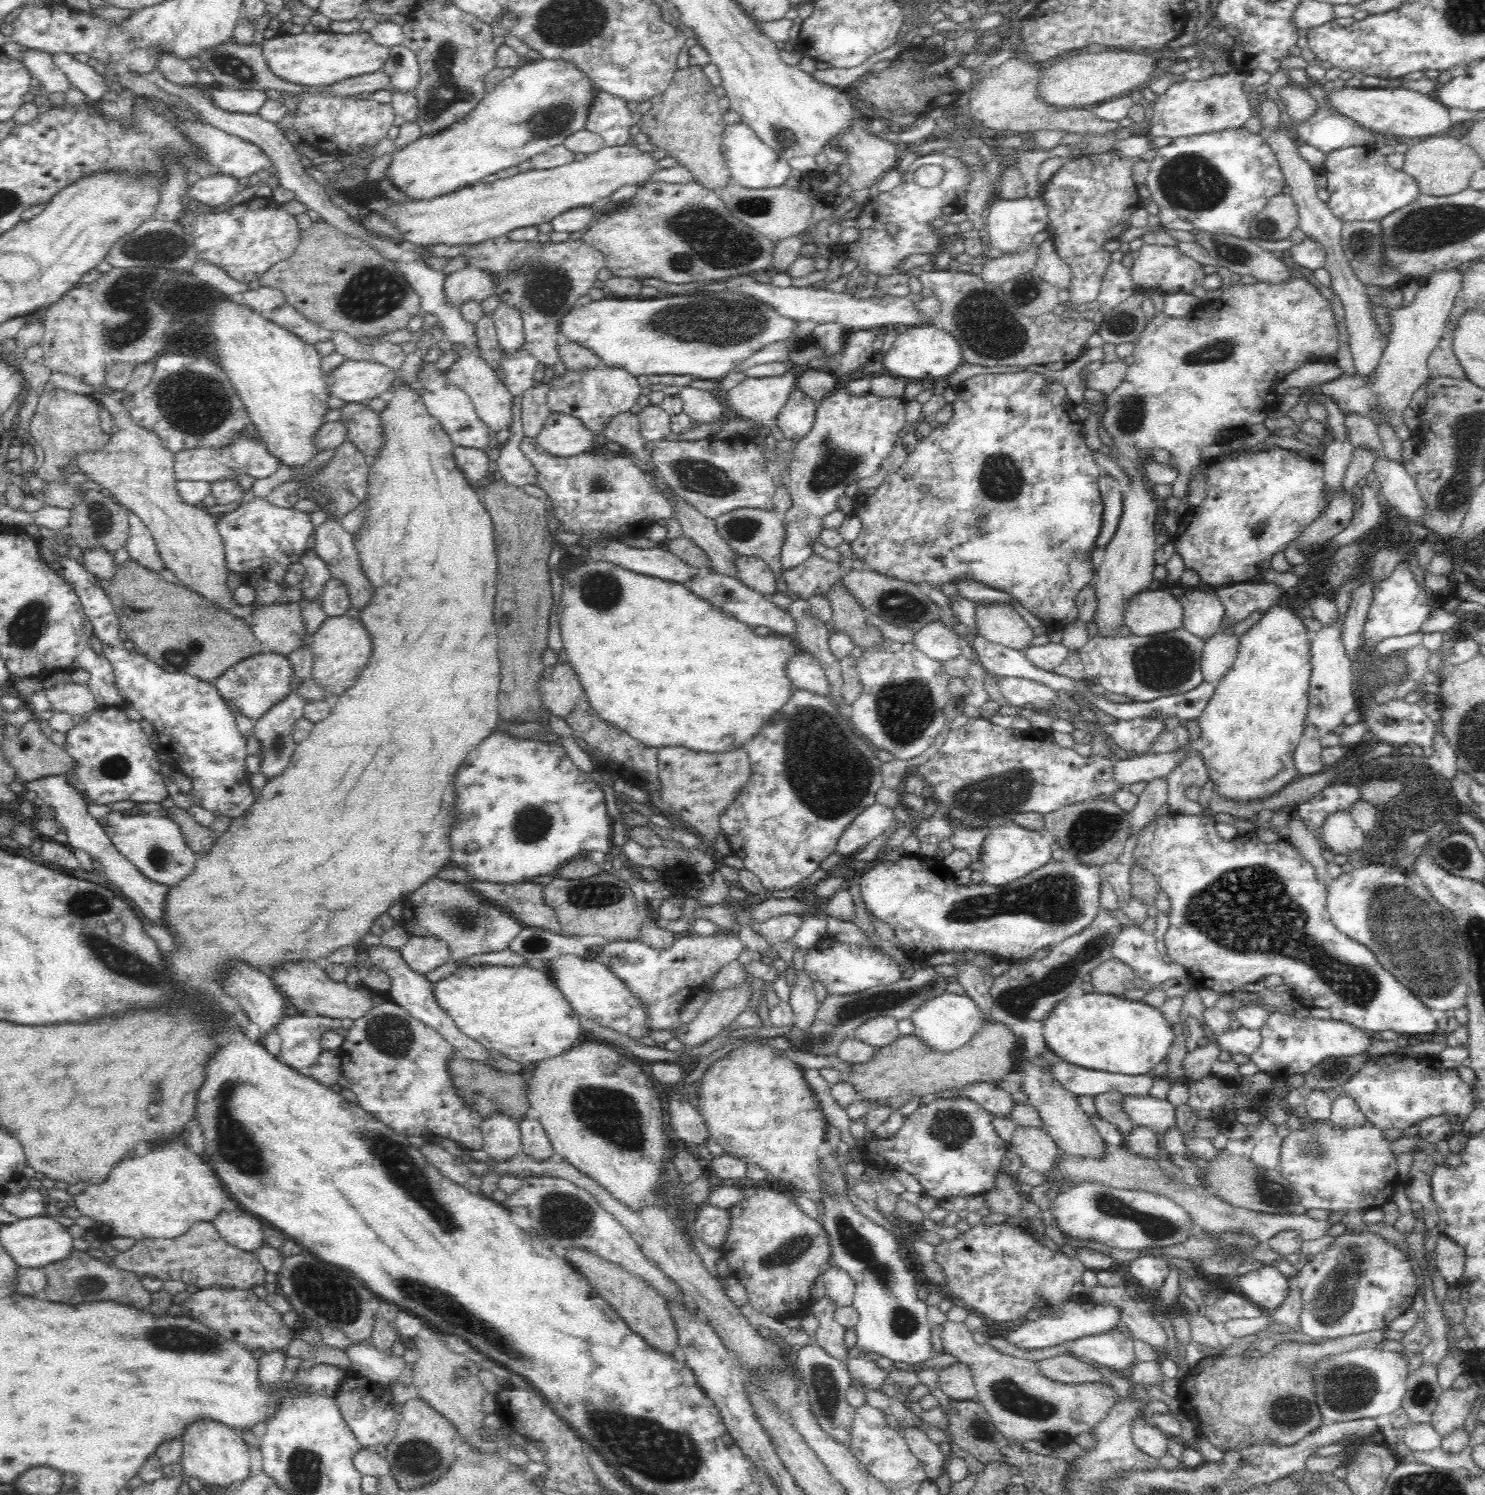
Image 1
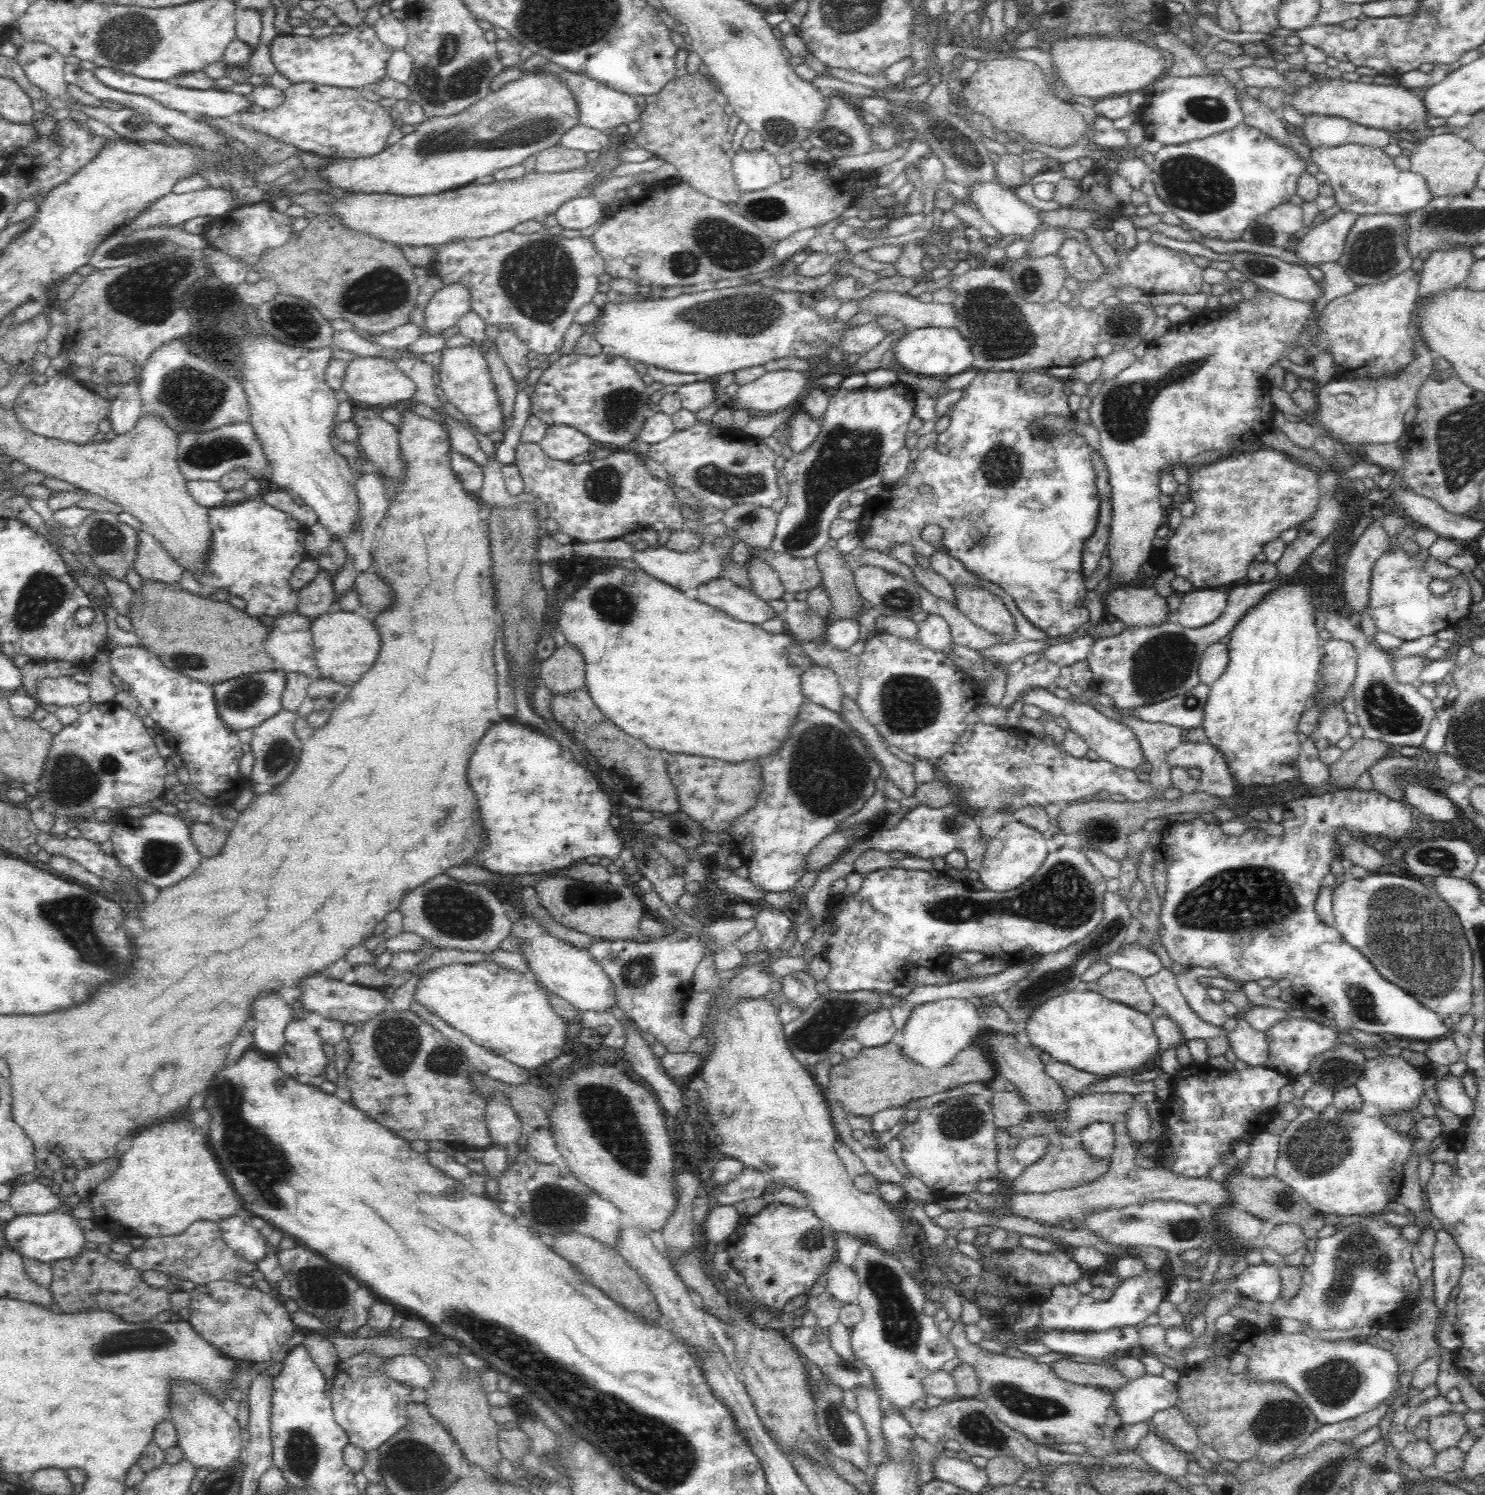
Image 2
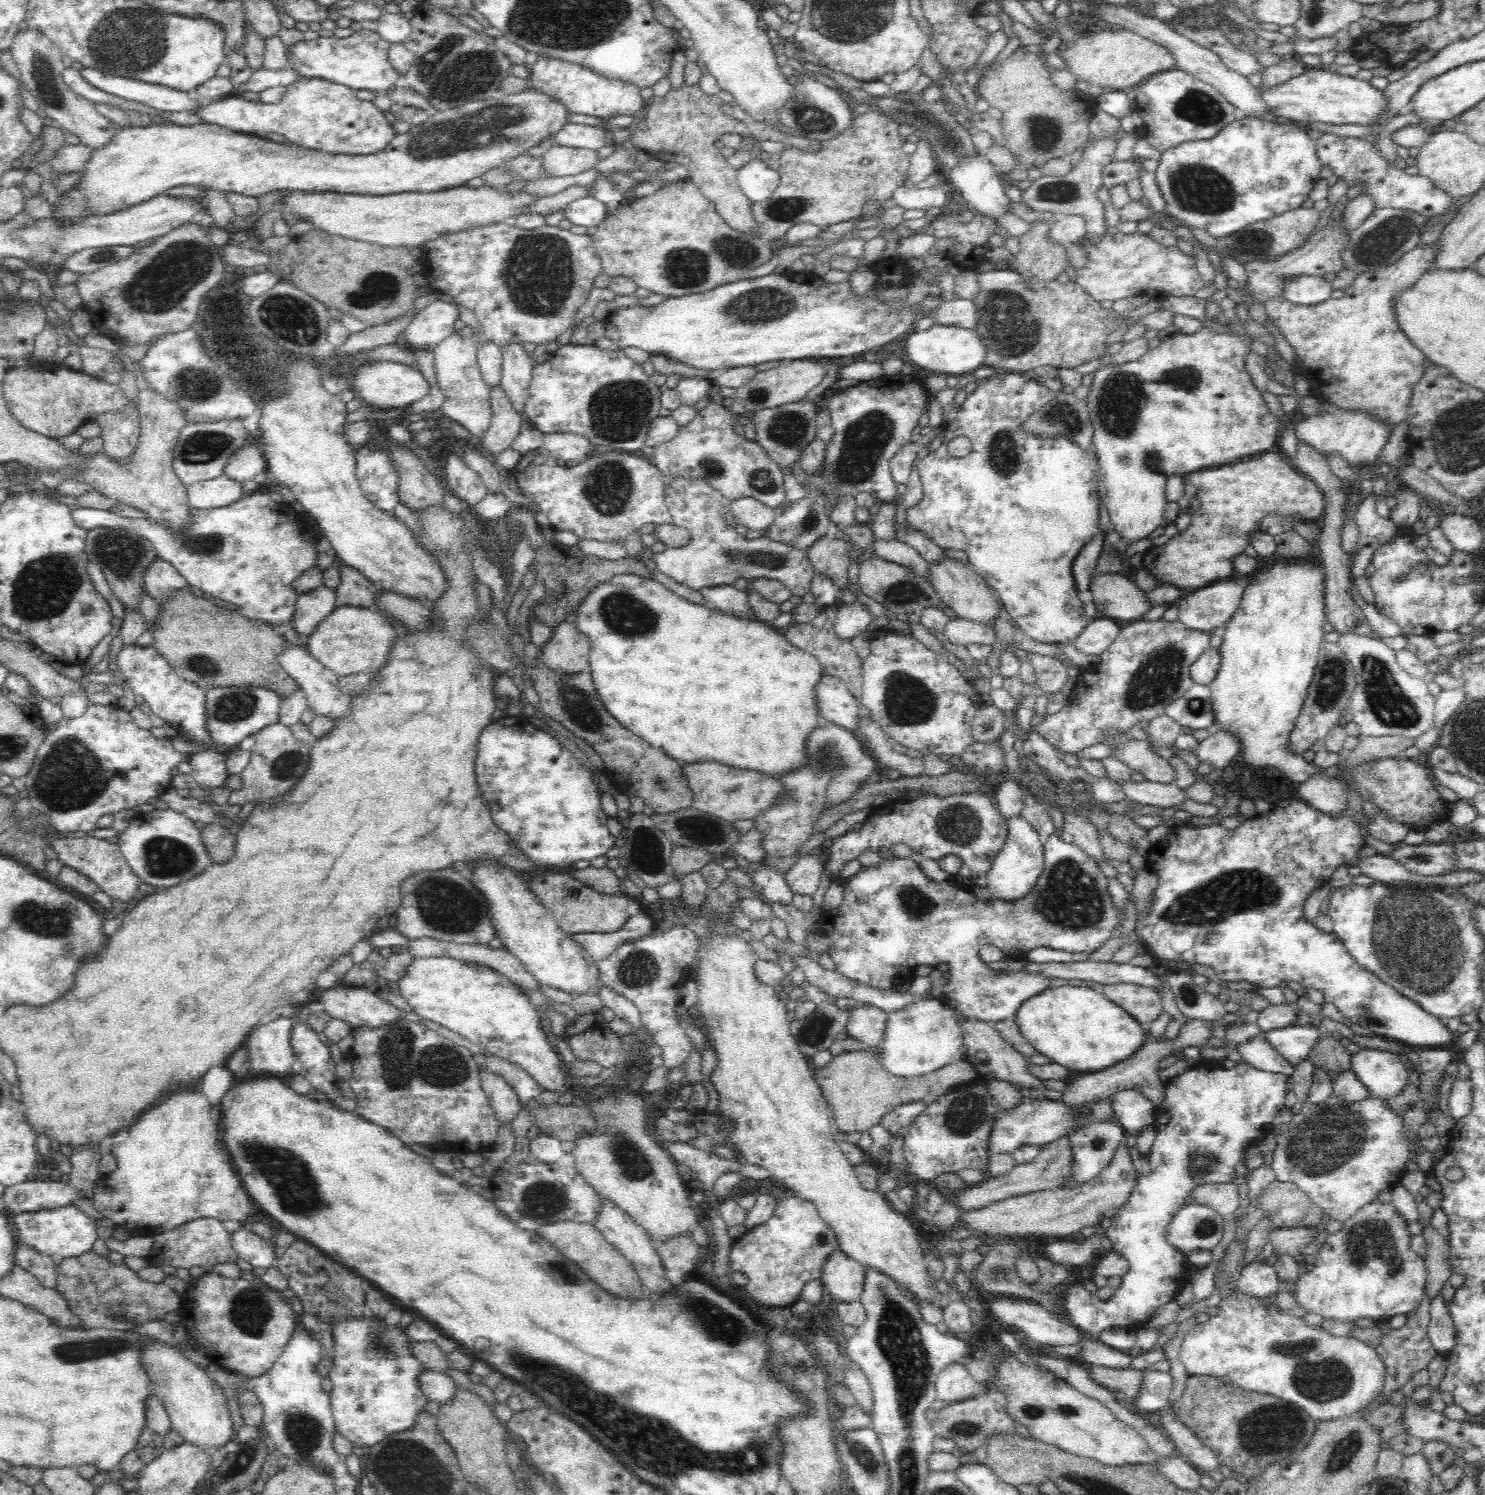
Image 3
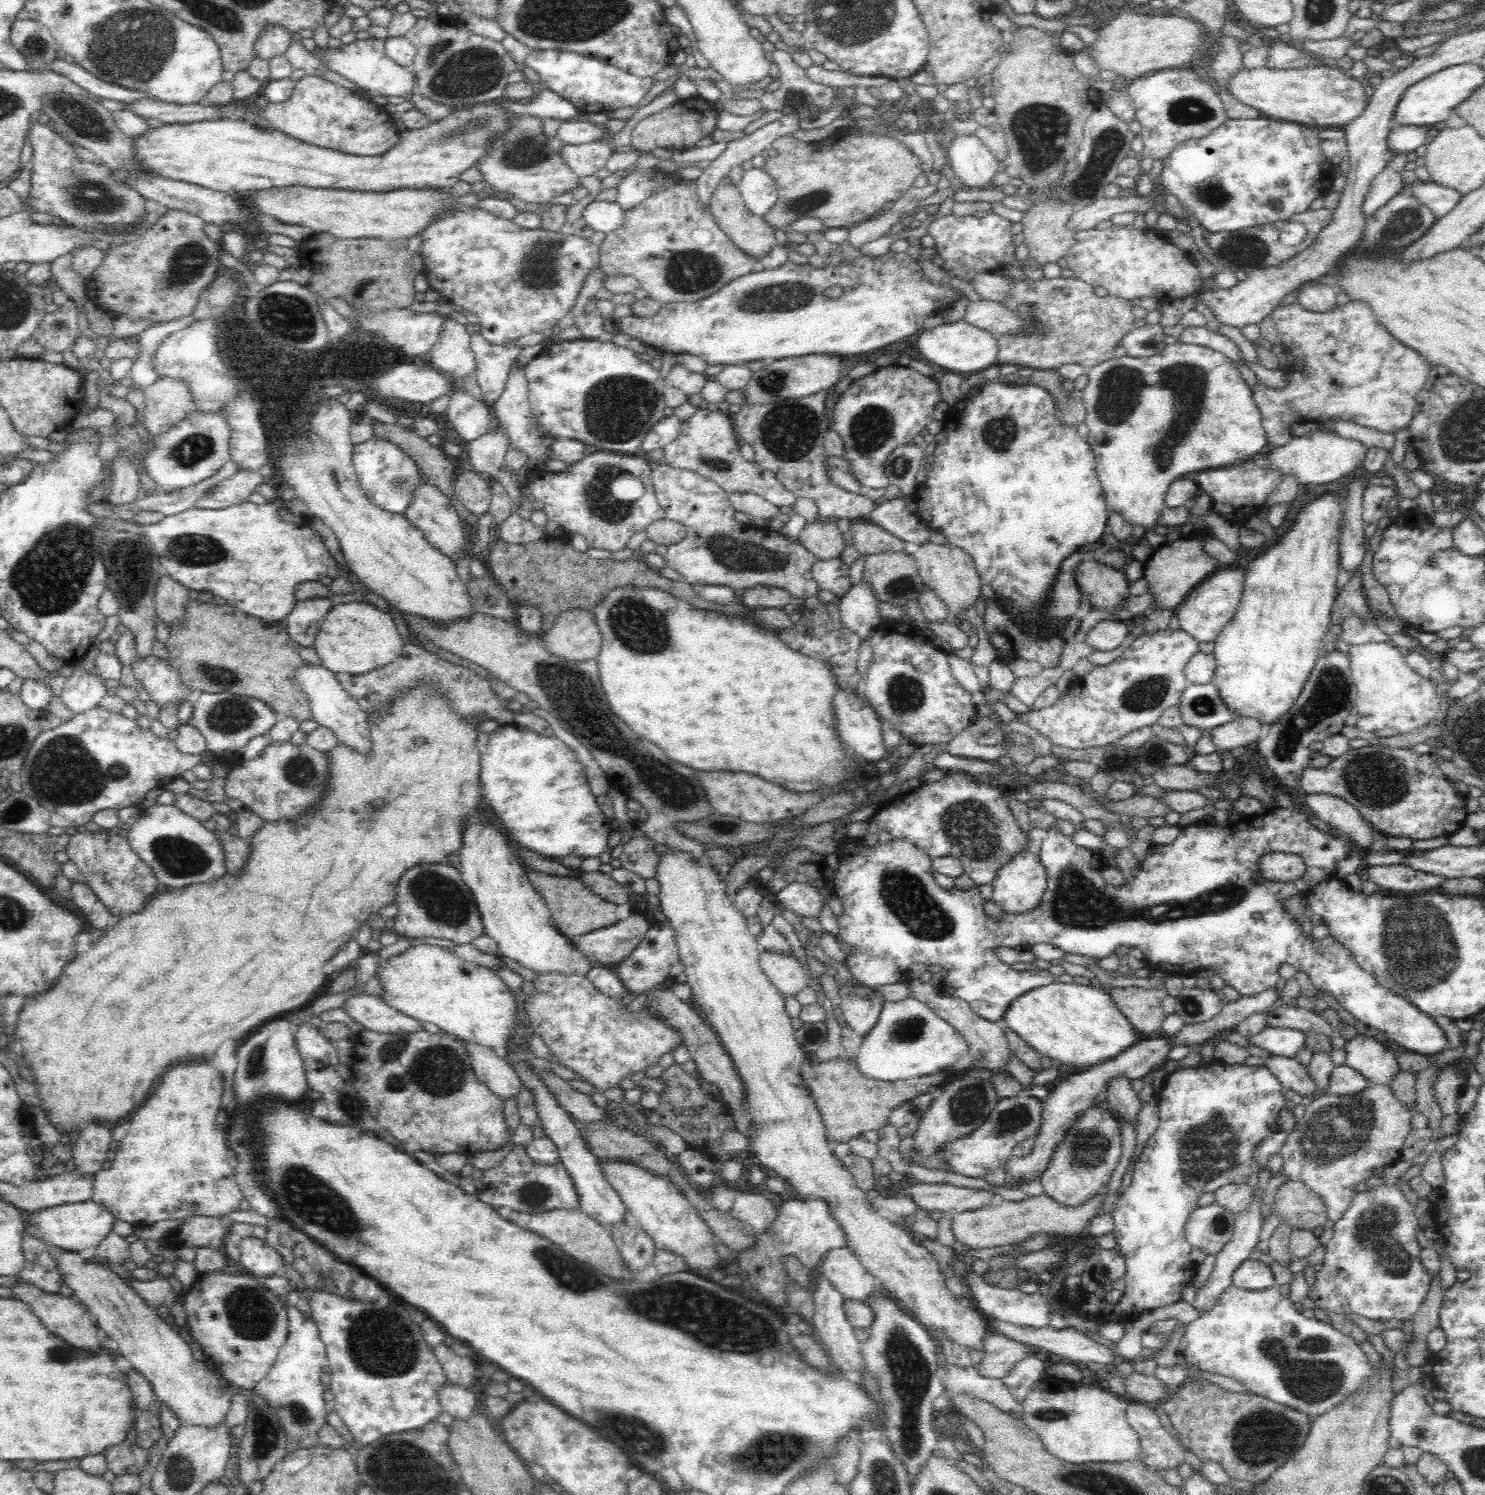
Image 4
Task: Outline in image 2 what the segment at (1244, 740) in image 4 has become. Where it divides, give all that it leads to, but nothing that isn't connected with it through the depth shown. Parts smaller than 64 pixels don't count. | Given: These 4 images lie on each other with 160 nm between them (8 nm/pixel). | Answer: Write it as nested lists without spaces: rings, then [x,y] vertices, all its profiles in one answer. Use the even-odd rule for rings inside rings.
[[[1209,742],[1180,743],[1164,758],[1170,768],[1200,768],[1200,791],[1218,798],[1235,793],[1235,782],[1230,775],[1224,755]]]

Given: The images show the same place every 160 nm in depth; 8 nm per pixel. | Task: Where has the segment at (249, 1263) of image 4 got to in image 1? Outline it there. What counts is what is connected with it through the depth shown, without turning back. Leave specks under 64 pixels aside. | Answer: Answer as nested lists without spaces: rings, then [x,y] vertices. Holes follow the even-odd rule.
[[[220,1210],[212,1224],[228,1245],[245,1252],[256,1252],[264,1245],[262,1224],[258,1218],[244,1210]]]

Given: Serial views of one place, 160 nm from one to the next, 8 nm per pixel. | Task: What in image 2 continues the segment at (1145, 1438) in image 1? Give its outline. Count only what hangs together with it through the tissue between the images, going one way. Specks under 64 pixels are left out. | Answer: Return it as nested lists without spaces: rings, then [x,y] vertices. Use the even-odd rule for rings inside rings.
[[[1148,1431],[1140,1438],[1135,1446],[1135,1451],[1160,1472],[1170,1476],[1184,1476],[1186,1474],[1186,1462],[1189,1455],[1178,1451],[1177,1448],[1162,1440],[1157,1434]]]

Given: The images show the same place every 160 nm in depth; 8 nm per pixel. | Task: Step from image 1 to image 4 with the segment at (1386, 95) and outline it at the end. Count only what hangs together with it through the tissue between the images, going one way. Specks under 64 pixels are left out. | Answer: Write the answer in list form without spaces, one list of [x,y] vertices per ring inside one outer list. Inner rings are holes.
[[[1315,63],[1304,68],[1275,71],[1266,66],[1252,70],[1244,67],[1229,81],[1232,95],[1260,110],[1264,116],[1324,129],[1344,128],[1364,112],[1370,101],[1360,79],[1335,66],[1318,66]]]

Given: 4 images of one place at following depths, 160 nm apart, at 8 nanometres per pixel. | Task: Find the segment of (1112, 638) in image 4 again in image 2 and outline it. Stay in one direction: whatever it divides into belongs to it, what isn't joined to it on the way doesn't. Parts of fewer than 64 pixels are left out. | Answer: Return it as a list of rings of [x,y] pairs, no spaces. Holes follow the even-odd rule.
[[[1082,635],[1069,642],[1062,641],[1051,645],[1038,653],[1040,653],[1040,658],[1046,659],[1048,662],[1052,661],[1060,668],[1071,667],[1075,662],[1085,660],[1094,640],[1092,636]]]

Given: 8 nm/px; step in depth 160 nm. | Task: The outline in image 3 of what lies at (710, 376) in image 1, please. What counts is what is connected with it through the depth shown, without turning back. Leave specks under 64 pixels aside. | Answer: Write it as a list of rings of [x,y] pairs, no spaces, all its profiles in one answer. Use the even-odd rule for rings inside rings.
[[[901,256],[892,257],[890,259],[884,259],[881,262],[872,266],[872,269],[877,274],[876,284],[872,287],[870,294],[866,296],[866,300],[859,300],[851,292],[851,284],[849,282],[844,282],[843,284],[828,284],[824,279],[815,279],[815,280],[806,280],[806,282],[794,282],[794,274],[784,274],[779,275],[776,273],[770,273],[763,277],[754,278],[754,279],[740,279],[740,281],[732,282],[726,284],[725,286],[720,286],[714,288],[713,290],[702,292],[702,293],[693,293],[688,294],[682,297],[670,297],[668,300],[662,302],[658,305],[652,305],[649,308],[646,308],[639,303],[630,308],[617,308],[614,310],[614,313],[611,316],[608,316],[608,319],[605,321],[605,336],[610,339],[616,346],[618,350],[624,351],[626,348],[637,348],[651,356],[664,356],[669,360],[674,360],[675,362],[680,362],[686,364],[694,369],[702,369],[711,372],[711,378],[717,373],[732,368],[740,367],[756,367],[760,364],[766,362],[772,362],[774,360],[786,360],[786,362],[792,361],[802,361],[804,358],[836,358],[836,356],[856,356],[856,354],[862,354],[862,352],[872,352],[872,348],[878,348],[878,346],[884,346],[888,342],[892,342],[894,338],[898,338],[900,334],[904,332],[910,332],[915,323],[920,317],[919,312],[921,310],[920,304],[913,304],[906,306],[897,314],[896,312],[891,312],[888,305],[891,302],[878,302],[877,297],[881,294],[881,291],[885,288],[894,288],[894,287],[903,287],[909,283],[907,280],[911,274],[911,269],[908,265],[904,265],[904,260]]]

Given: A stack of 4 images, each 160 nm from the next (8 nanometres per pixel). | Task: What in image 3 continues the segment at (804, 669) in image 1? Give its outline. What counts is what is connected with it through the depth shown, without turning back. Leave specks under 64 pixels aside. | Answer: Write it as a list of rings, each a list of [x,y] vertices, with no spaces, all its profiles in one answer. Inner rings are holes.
[[[822,674],[816,682],[818,724],[833,722],[842,728],[858,728],[858,702],[843,680],[831,674]]]

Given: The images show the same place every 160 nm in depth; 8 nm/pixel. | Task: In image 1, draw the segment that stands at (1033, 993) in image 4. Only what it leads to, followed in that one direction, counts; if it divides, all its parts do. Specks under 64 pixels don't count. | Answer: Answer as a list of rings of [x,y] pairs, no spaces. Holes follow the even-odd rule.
[[[1084,993],[1080,997],[1068,997],[1059,1002],[1046,1018],[1043,1035],[1048,1049],[1062,1061],[1082,1068],[1138,1076],[1151,1074],[1156,1064],[1167,1060],[1177,1029],[1164,1018],[1159,1008],[1142,1000],[1128,1000],[1111,994]]]

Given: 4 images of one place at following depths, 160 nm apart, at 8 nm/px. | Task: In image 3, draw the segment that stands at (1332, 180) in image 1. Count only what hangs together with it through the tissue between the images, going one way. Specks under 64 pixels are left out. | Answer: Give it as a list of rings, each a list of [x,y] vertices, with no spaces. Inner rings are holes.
[[[1324,133],[1315,141],[1316,156],[1320,166],[1332,170],[1336,178],[1343,180],[1349,186],[1362,184],[1362,195],[1370,195],[1374,201],[1374,208],[1395,208],[1405,211],[1414,211],[1422,216],[1430,217],[1440,214],[1448,204],[1450,198],[1442,189],[1432,185],[1428,177],[1423,177],[1416,172],[1407,173],[1388,162],[1384,155],[1365,137],[1340,137]]]

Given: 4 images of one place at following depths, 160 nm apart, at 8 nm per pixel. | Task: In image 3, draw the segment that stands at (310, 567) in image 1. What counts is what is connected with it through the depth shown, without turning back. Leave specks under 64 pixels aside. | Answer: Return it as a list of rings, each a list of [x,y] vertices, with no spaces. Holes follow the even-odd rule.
[[[322,584],[297,598],[292,624],[295,632],[307,638],[336,608],[335,589]]]

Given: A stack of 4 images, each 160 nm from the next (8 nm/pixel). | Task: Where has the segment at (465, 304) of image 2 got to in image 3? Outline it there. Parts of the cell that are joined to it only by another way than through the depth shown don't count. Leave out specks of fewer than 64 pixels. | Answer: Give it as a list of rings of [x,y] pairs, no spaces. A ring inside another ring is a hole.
[[[432,298],[432,301],[406,327],[409,349],[433,351],[439,342],[454,334],[455,322],[460,320],[458,303]]]

